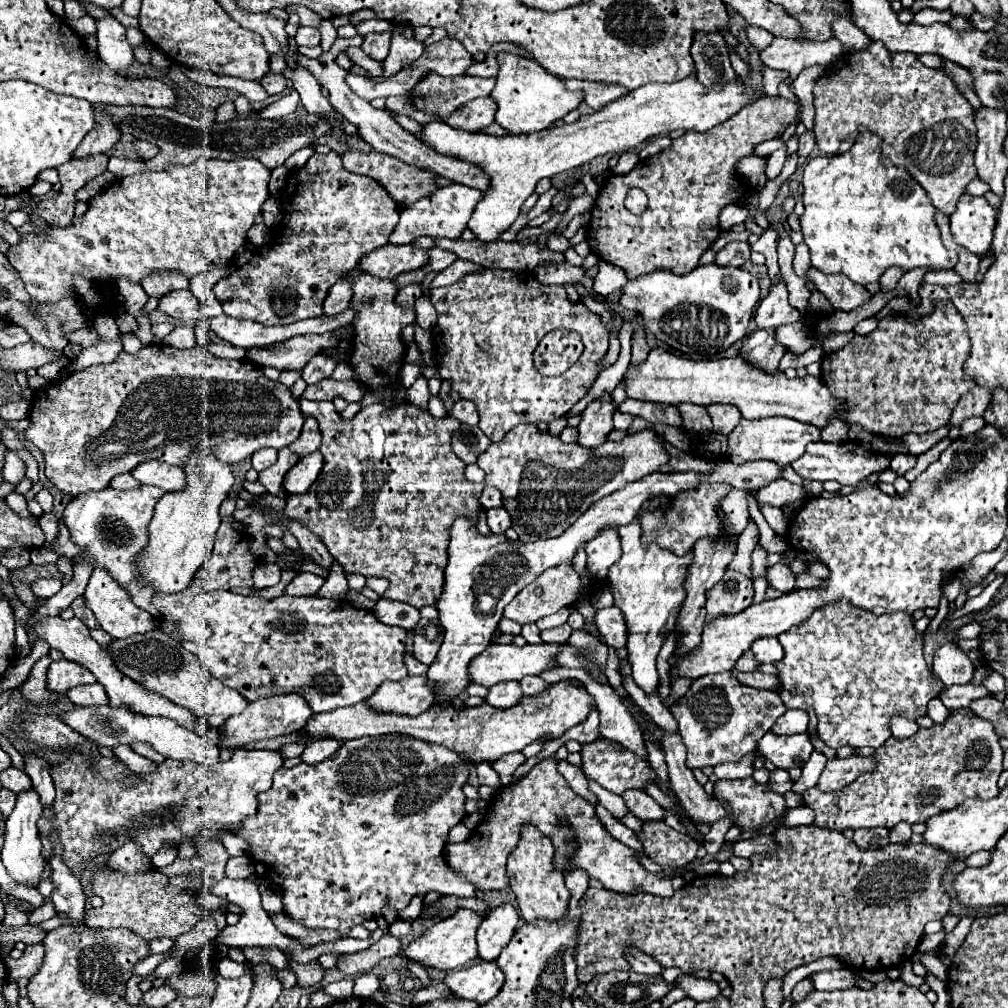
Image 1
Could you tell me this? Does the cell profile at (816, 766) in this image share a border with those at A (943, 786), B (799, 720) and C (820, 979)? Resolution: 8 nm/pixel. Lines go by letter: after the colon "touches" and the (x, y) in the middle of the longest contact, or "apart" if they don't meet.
A: touches (808, 787)
B: apart
C: apart

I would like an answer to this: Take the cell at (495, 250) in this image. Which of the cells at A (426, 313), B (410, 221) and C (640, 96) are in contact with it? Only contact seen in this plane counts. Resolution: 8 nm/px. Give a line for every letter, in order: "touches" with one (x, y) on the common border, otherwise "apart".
A: apart
B: touches (447, 238)
C: touches (486, 242)

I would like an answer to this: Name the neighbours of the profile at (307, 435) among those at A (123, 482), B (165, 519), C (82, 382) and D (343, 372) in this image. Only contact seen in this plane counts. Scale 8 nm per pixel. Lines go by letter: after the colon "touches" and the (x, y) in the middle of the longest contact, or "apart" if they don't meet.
A: apart
B: apart
C: touches (299, 433)
D: apart

